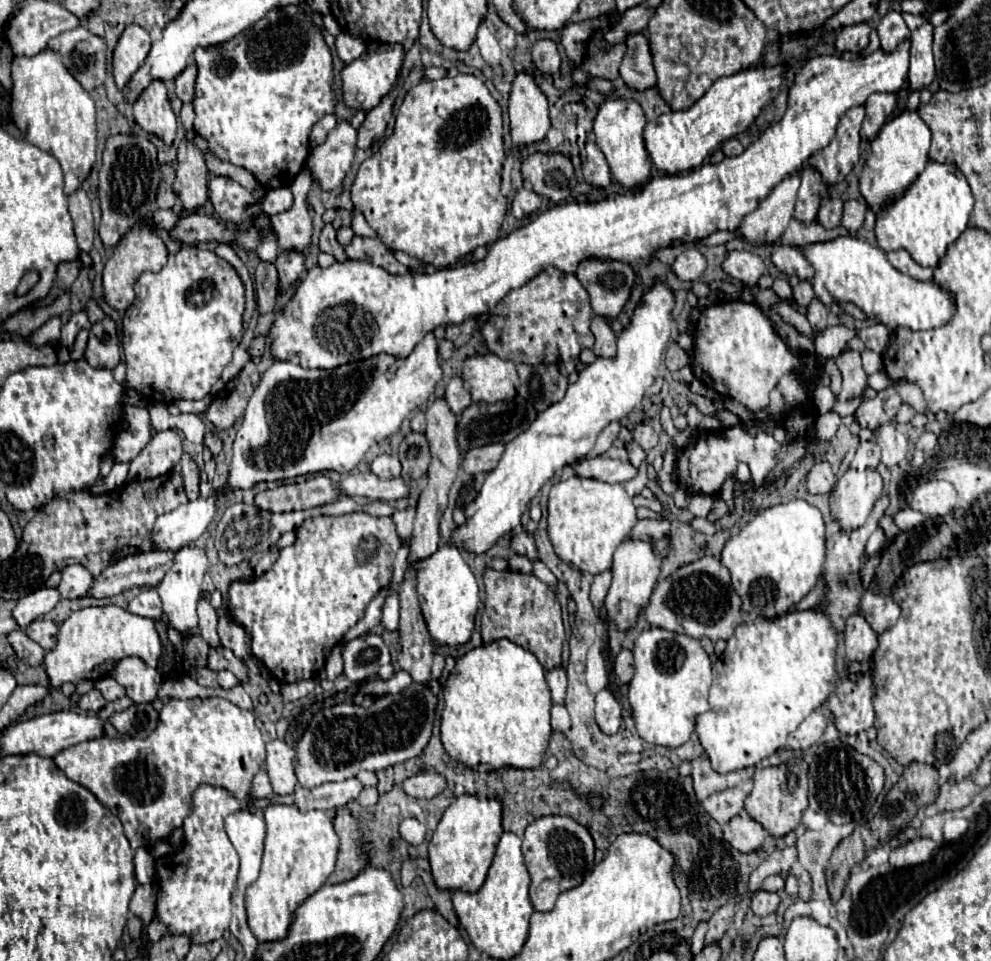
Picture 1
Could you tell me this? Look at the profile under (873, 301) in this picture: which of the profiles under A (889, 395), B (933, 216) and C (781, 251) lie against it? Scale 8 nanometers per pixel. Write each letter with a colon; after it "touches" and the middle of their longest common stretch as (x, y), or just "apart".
A: apart
B: touches (880, 247)
C: touches (808, 261)

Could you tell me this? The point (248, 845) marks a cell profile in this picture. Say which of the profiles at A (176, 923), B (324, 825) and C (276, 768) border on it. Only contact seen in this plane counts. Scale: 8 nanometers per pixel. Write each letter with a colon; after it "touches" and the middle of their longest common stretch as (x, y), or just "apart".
A: touches (225, 828)
B: touches (262, 851)
C: apart

